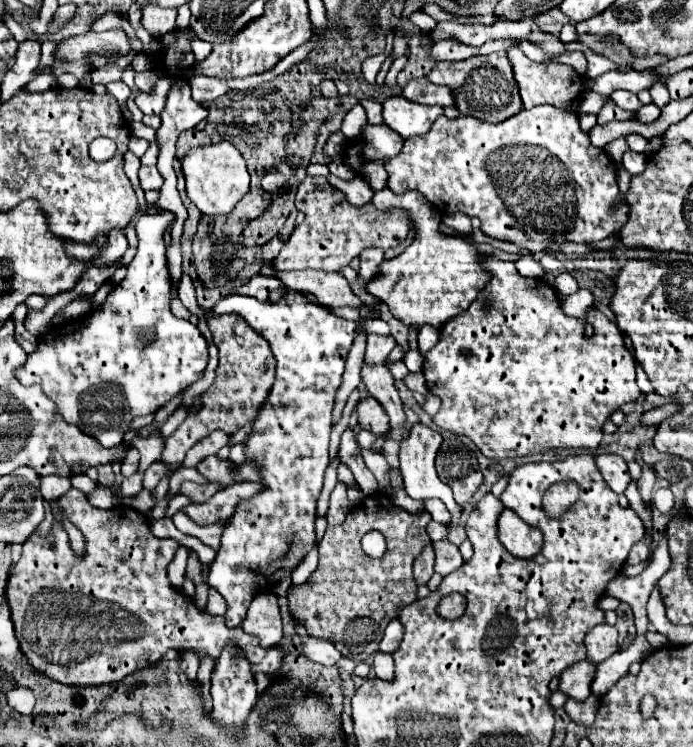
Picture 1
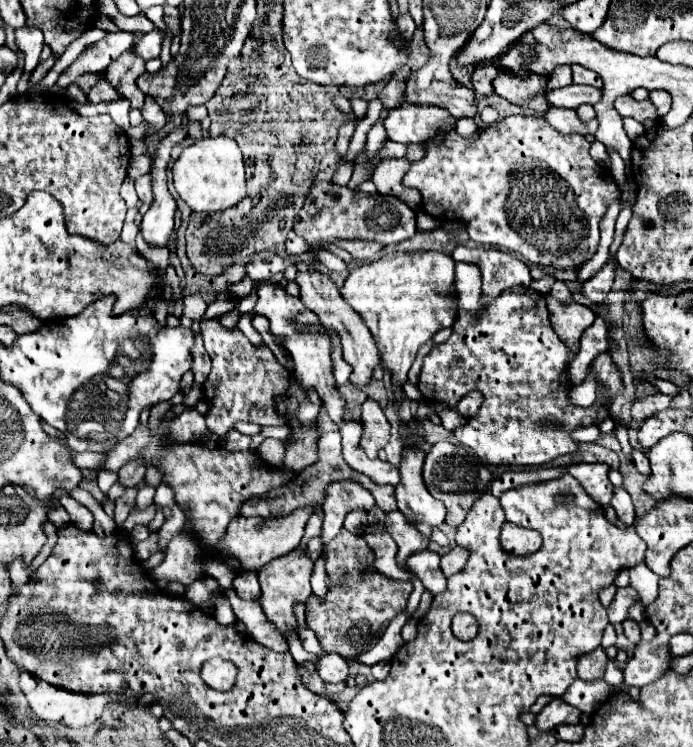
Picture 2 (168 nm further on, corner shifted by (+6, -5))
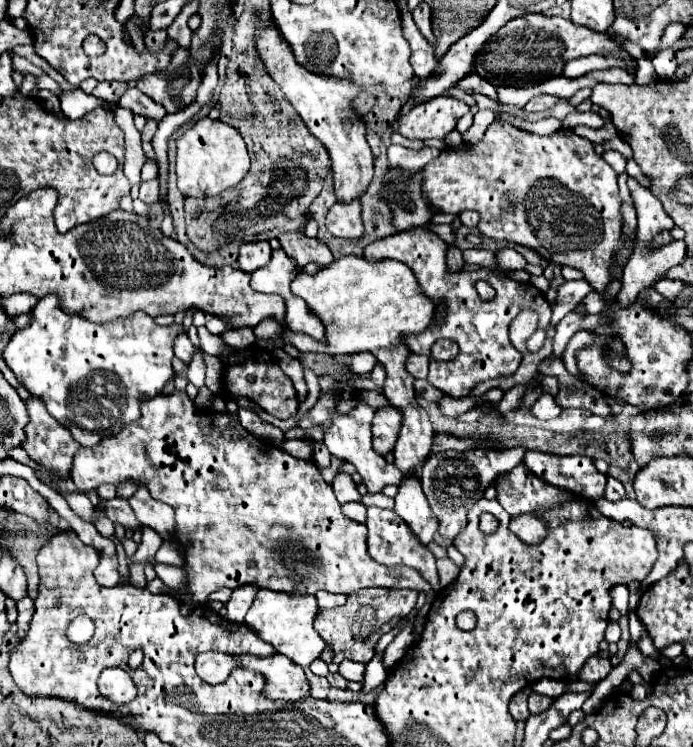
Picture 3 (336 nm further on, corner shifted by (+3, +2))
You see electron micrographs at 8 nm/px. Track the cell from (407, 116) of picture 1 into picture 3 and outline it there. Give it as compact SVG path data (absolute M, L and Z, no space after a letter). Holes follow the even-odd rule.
M441 95L401 115L397 119L397 133L407 139L445 139L467 111L467 103Z

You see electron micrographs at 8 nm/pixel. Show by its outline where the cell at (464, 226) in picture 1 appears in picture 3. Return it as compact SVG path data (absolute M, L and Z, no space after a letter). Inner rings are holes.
M417 227L417 229L409 229L403 233L395 233L385 239L373 241L371 245L365 247L363 257L367 257L367 261L393 259L393 261L401 261L401 263L409 265L409 269L413 271L425 297L433 303L435 301L447 303L445 317L441 321L433 321L423 333L405 337L405 345L411 349L411 353L429 357L435 341L439 341L439 339L455 341L459 345L457 357L451 361L431 359L427 381L451 397L467 397L477 383L487 381L487 379L509 377L517 371L517 367L521 363L521 353L509 341L509 323L523 309L532 309L539 313L537 331L527 339L527 351L535 353L543 347L545 331L547 331L549 319L551 319L551 306L543 297L544 294L538 290L537 298L533 299L535 295L530 295L529 283L523 284L502 275L495 275L489 269L481 269L481 271L463 269L459 273L451 273L446 263L448 248L449 245L439 239L435 231L431 231L427 227ZM477 281L487 281L497 291L497 295L491 301L483 301L475 289ZM519 289L523 289L525 293L518 295Z

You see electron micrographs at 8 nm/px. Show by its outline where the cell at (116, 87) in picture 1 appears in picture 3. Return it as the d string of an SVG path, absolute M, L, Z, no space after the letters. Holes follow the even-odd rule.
M81 89L63 91L63 93L59 95L59 99L61 99L61 111L63 111L65 117L69 117L69 119L83 117L83 115L87 115L89 111L93 111L95 107L103 105L103 101L95 99L93 95L85 95Z

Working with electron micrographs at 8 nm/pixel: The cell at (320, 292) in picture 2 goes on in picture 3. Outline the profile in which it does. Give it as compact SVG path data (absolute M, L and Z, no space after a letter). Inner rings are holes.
M287 231L287 233L281 233L277 239L279 239L281 247L289 253L289 257L297 261L299 267L303 267L307 263L319 263L325 267L333 261L329 247L319 239L307 237L305 233Z

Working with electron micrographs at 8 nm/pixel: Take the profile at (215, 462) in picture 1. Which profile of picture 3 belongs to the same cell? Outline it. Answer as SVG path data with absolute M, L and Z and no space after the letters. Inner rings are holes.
M173 391L169 395L165 393L157 393L155 397L143 397L143 405L141 405L141 419L123 427L121 433L113 435L113 437L103 437L95 447L81 447L75 453L75 461L73 461L73 471L71 471L71 479L75 483L75 487L81 493L87 493L91 489L97 489L101 483L125 483L125 481L133 481L137 487L145 485L149 489L149 495L161 503L167 503L175 509L175 539L181 543L183 551L185 551L185 583L187 583L187 593L191 595L189 603L191 605L205 605L209 593L221 589L221 587L229 587L229 589L237 589L241 585L257 585L261 589L273 589L273 591L283 591L283 593L295 593L295 595L315 595L319 589L325 589L329 593L343 593L343 595L351 595L363 587L387 587L387 589L413 589L417 593L425 593L427 603L433 603L435 599L435 591L431 589L431 585L427 581L423 581L423 577L411 569L411 567L387 567L387 565L379 565L377 561L371 559L371 555L367 553L367 527L363 527L361 523L355 523L351 519L347 519L341 513L341 505L335 499L335 493L331 489L331 485L327 485L319 473L319 469L303 459L291 457L287 451L261 441L257 437L253 437L242 427L235 417L231 417L227 411L197 411L193 401L187 397L185 391Z

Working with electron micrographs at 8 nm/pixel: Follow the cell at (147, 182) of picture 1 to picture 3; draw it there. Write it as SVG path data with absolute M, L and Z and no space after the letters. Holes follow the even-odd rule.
M151 179L151 181L141 183L139 199L141 199L147 207L151 207L151 205L159 199L159 181L157 181L157 179Z

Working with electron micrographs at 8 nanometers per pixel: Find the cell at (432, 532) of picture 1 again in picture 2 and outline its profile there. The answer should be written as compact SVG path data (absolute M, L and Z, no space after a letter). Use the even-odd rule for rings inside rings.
M324 432L318 440L318 462L308 466L306 470L300 470L294 474L292 480L288 480L288 484L282 484L278 488L274 488L272 492L264 494L264 496L256 496L252 500L246 500L240 508L240 516L260 516L260 518L272 518L272 516L288 516L292 510L300 508L300 506L314 506L314 504L322 504L324 500L324 486L328 482L334 480L352 480L362 484L366 490L370 490L378 500L375 499L376 505L382 508L384 512L397 510L395 499L395 487L392 485L378 485L372 484L372 480L368 480L368 476L352 470L348 464L344 464L342 452L340 452L342 444L340 444L340 434L338 432ZM392 504L392 506L390 506Z

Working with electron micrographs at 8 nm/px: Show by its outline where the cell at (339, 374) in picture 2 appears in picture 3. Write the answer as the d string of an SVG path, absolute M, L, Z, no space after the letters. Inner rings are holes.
M357 353L357 355L353 355L353 359L349 363L349 369L353 373L371 373L375 363L377 363L377 359L373 359L371 353Z

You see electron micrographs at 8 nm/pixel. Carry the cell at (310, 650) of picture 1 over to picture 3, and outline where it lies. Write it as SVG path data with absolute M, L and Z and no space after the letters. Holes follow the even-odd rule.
M343 661L343 663L339 663L339 675L343 675L347 681L363 683L365 665L363 663L355 663L355 661Z

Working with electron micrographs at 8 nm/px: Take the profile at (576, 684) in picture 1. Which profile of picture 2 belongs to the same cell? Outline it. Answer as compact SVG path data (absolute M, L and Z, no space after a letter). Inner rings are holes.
M554 696L552 702L538 714L536 718L536 726L540 730L552 730L558 724L576 724L580 722L580 710L566 704L562 698Z

